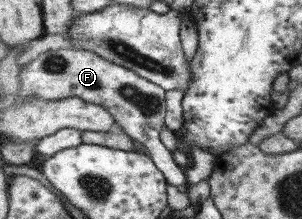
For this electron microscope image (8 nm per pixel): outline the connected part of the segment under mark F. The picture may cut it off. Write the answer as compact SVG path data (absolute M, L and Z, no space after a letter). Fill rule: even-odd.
M51 49L22 66L16 104L29 98L58 100L64 97L79 98L108 111L117 130L144 147L149 160L163 175L166 184L175 187L186 184L186 177L174 163L172 153L159 140L159 131L163 129L166 112L164 89L139 77L130 69L83 50Z

